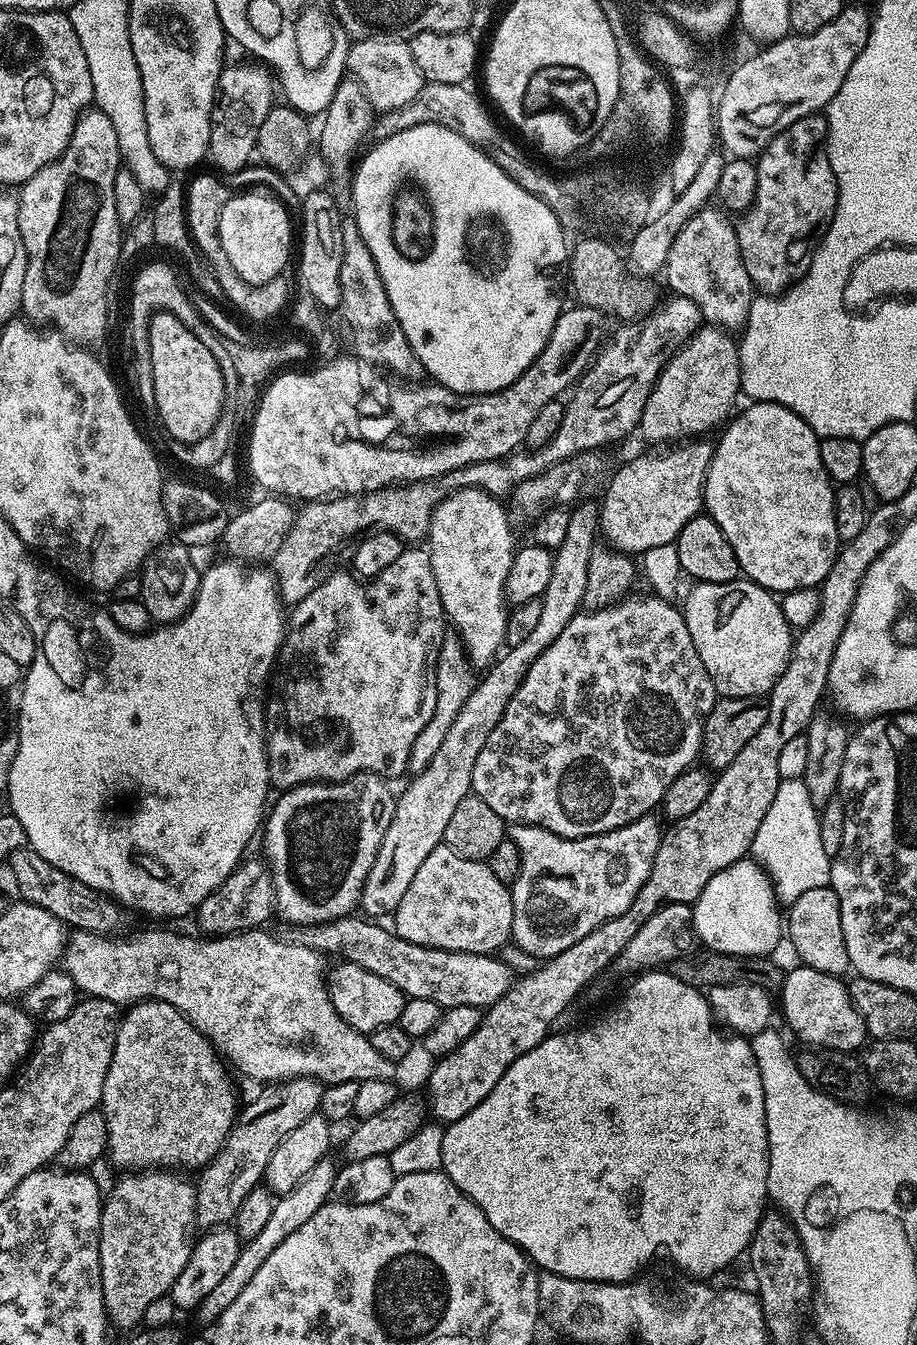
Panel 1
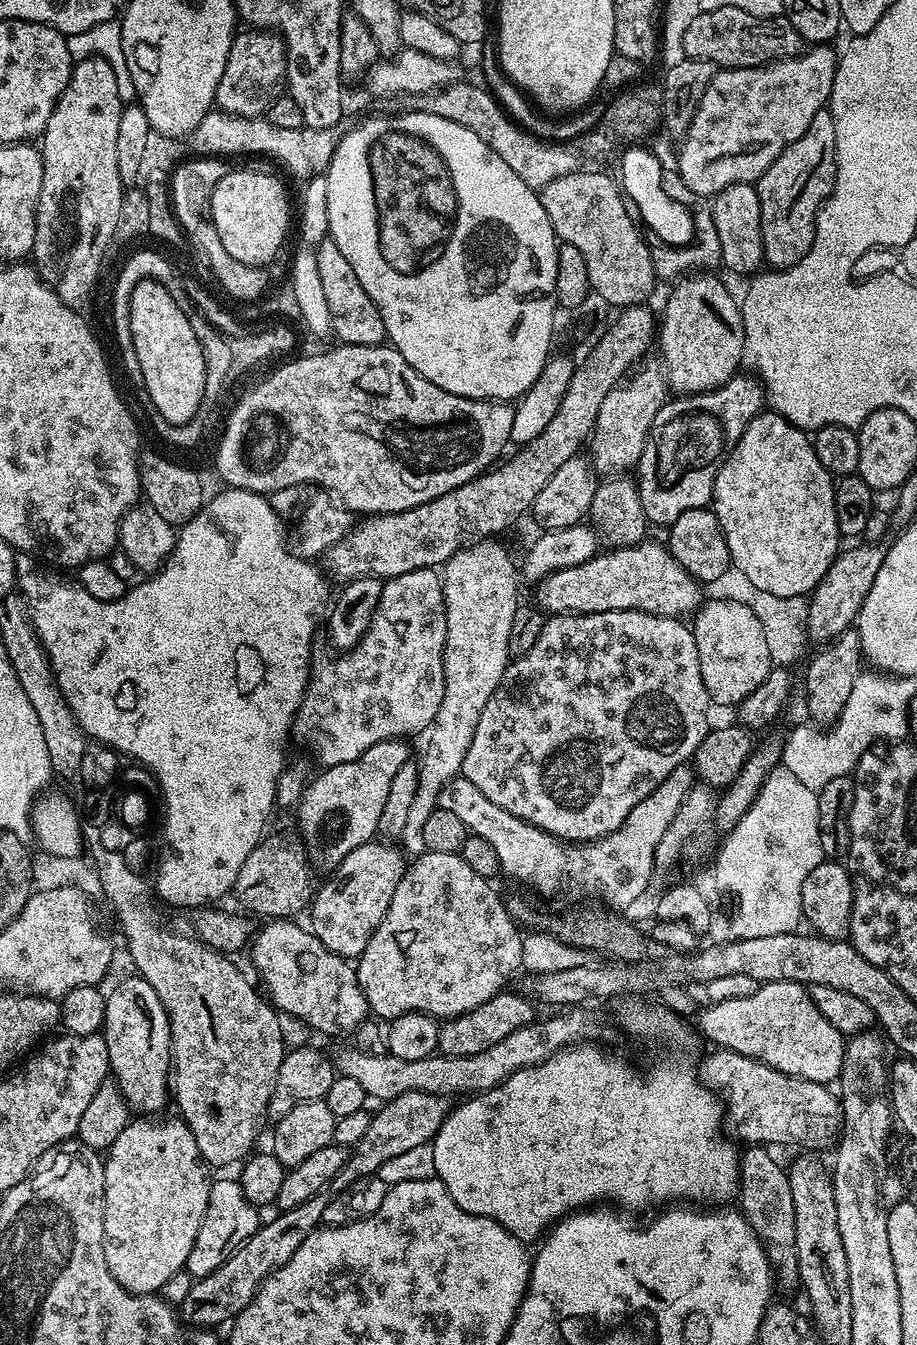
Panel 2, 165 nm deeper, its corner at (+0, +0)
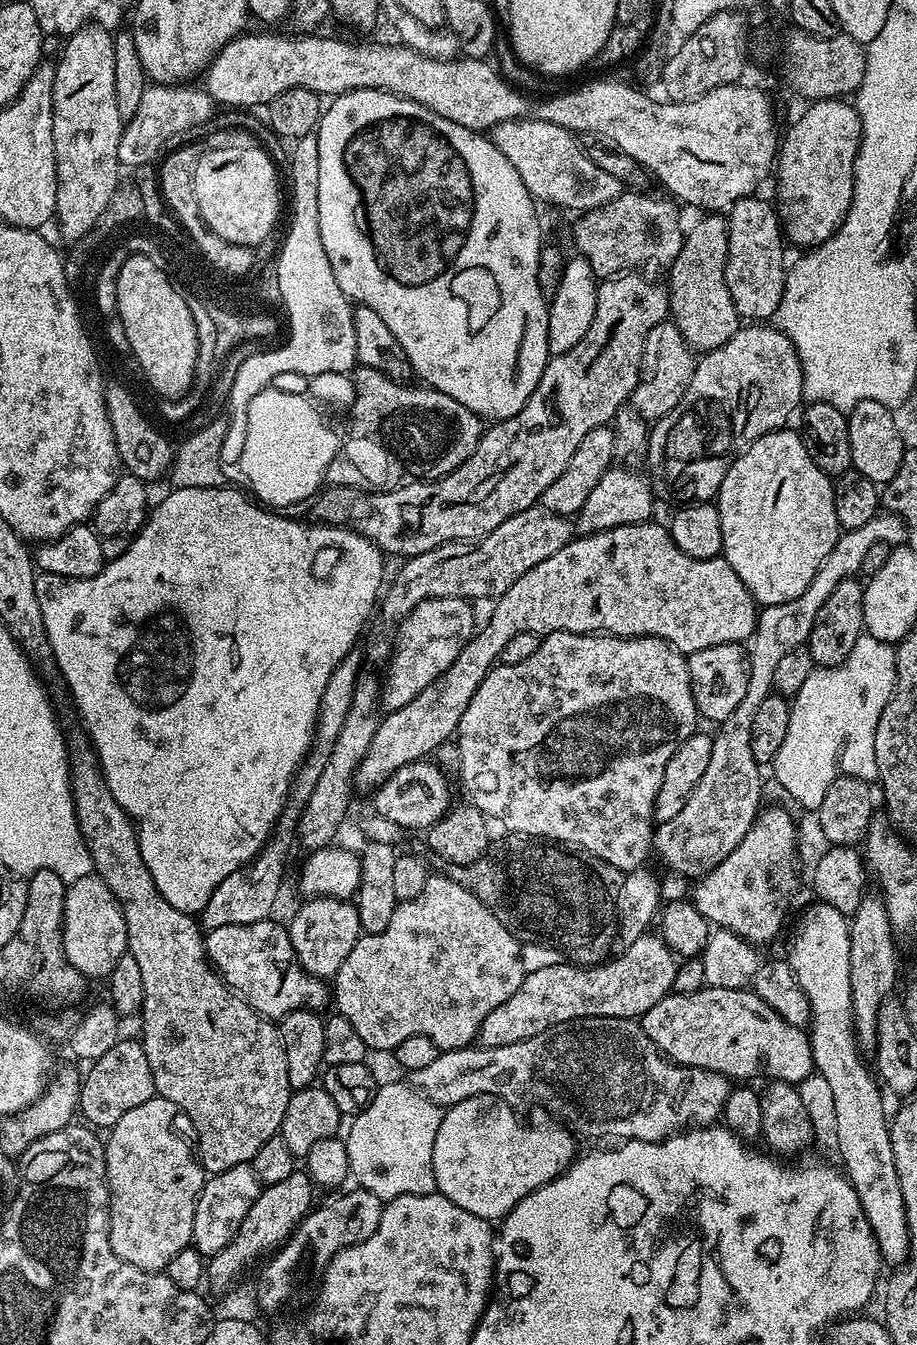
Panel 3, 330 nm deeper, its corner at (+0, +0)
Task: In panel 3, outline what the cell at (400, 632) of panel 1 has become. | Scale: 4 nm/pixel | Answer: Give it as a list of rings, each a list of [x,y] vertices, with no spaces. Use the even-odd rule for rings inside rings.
[[[447,596],[418,602],[418,606],[406,614],[396,629],[392,655],[386,664],[388,677],[382,680],[380,702],[388,712],[406,706],[406,702],[414,702],[434,678],[450,670],[454,658],[458,658],[464,643],[472,639],[477,627],[478,620],[472,617],[471,607],[473,605],[465,597]]]

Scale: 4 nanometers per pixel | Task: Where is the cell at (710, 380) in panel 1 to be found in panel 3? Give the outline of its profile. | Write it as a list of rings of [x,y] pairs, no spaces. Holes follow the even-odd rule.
[[[704,214],[691,229],[687,229],[684,245],[671,268],[667,269],[668,306],[670,320],[678,326],[688,347],[697,354],[713,352],[742,326],[734,298],[726,286],[726,258],[728,257],[728,222],[720,214]]]

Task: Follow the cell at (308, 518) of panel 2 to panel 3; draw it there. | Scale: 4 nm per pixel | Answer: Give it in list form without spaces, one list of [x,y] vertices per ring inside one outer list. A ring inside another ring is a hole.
[[[621,274],[599,281],[596,289],[594,322],[590,330],[582,337],[582,342],[566,354],[552,356],[546,370],[526,406],[505,420],[495,421],[485,427],[480,444],[448,476],[439,476],[437,480],[418,480],[410,484],[401,484],[398,488],[387,490],[365,490],[351,486],[325,487],[315,497],[312,512],[317,521],[347,526],[358,531],[370,542],[374,542],[381,552],[389,557],[407,558],[417,556],[426,550],[434,550],[443,544],[453,542],[475,542],[481,536],[490,534],[506,518],[528,508],[537,507],[550,482],[570,466],[578,442],[590,434],[590,430],[611,425],[614,414],[629,403],[632,391],[640,380],[640,363],[644,353],[644,343],[654,330],[654,326],[669,319],[668,293],[652,280],[640,276],[644,274]]]

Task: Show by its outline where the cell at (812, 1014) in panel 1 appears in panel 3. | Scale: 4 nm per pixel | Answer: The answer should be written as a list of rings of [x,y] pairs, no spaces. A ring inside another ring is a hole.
[[[700,986],[697,992],[680,993],[679,990],[673,991],[671,994],[664,996],[662,1002],[658,1002],[658,1006],[650,1006],[650,1010],[646,1010],[646,1014],[639,1017],[638,1023],[643,1028],[644,1033],[650,1038],[650,1042],[654,1042],[656,1049],[667,1056],[674,1064],[681,1064],[687,1068],[704,1068],[707,1072],[717,1072],[729,1078],[735,1078],[737,1081],[748,1082],[751,1076],[768,1076],[769,1081],[782,1080],[787,1084],[799,1086],[800,1083],[808,1076],[813,1074],[814,1065],[812,1062],[812,1041],[809,1033],[805,1031],[801,1025],[786,1022],[786,1018],[779,1016],[770,1006],[766,1006],[766,1002],[762,1002],[762,998],[758,998],[756,993],[743,988],[735,988],[734,990],[726,990],[725,988],[710,988]]]

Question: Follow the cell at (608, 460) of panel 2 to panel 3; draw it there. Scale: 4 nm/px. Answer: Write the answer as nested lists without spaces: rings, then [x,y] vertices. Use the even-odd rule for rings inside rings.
[[[665,322],[654,326],[644,343],[644,353],[640,363],[640,380],[632,391],[630,403],[642,413],[649,422],[661,420],[678,402],[682,402],[682,394],[690,386],[690,378],[694,378],[694,370],[698,356],[682,338],[678,326]]]

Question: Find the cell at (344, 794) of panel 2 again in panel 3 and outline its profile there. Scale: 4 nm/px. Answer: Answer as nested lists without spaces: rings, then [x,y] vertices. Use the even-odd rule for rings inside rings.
[[[645,522],[643,524],[631,524],[630,526],[618,526],[610,530],[595,532],[589,536],[577,535],[569,540],[566,546],[562,546],[562,550],[558,550],[558,554],[554,554],[550,558],[538,562],[538,566],[526,570],[526,574],[522,574],[522,578],[518,578],[518,582],[514,582],[514,586],[510,586],[510,590],[503,592],[493,603],[496,605],[493,606],[492,613],[488,616],[488,621],[485,624],[483,621],[472,639],[464,643],[463,650],[458,654],[458,658],[454,658],[450,670],[446,670],[441,676],[434,678],[434,682],[430,682],[430,686],[426,686],[426,690],[422,690],[422,694],[418,694],[418,698],[414,698],[414,702],[406,702],[406,706],[402,706],[393,712],[388,712],[381,719],[378,730],[370,742],[370,750],[366,750],[366,758],[362,758],[362,762],[356,767],[355,783],[359,787],[361,784],[362,787],[368,788],[367,790],[375,790],[380,787],[382,782],[386,782],[386,778],[393,776],[402,766],[412,764],[415,760],[431,757],[432,751],[433,755],[441,746],[447,745],[453,739],[457,726],[460,725],[462,714],[466,714],[466,706],[470,702],[470,698],[474,698],[474,690],[478,690],[478,686],[484,681],[484,675],[497,663],[499,656],[502,654],[502,648],[506,646],[506,642],[509,642],[510,638],[513,638],[516,634],[533,632],[533,634],[541,638],[547,636],[549,632],[586,632],[589,634],[607,634],[609,636],[653,636],[654,638],[662,638],[672,645],[677,652],[685,654],[706,650],[710,646],[744,644],[750,641],[756,628],[758,605],[750,594],[748,587],[742,582],[742,578],[738,578],[738,574],[734,574],[732,567],[720,556],[712,557],[710,560],[699,560],[684,554],[675,544],[669,529],[664,524],[656,523]]]

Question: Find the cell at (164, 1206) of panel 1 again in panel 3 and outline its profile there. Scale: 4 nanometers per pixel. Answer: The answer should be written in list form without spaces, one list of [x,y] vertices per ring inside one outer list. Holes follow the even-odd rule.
[[[159,1094],[151,1096],[142,1106],[134,1106],[134,1110],[118,1118],[104,1144],[110,1213],[108,1241],[122,1262],[147,1272],[164,1272],[170,1258],[191,1245],[194,1210],[206,1179],[193,1145],[172,1129],[176,1116],[174,1102]]]

